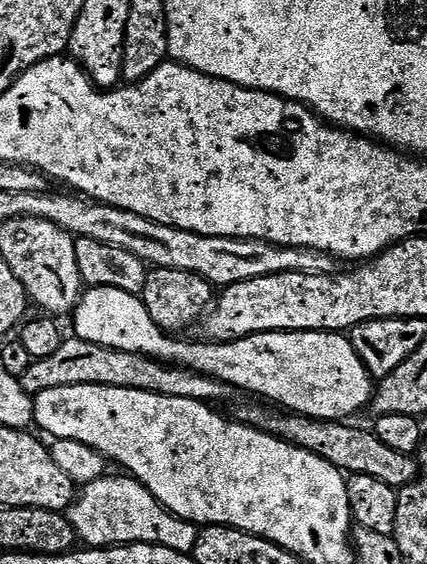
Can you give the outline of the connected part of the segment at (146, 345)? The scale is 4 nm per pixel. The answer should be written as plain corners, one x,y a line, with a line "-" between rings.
98,286
88,287
78,298
76,306
73,307
71,315
73,321
72,333
76,337
87,340
91,344
99,344
103,348
115,348
119,352
135,352
136,354
145,354
149,358
155,358
158,362
168,362
170,365
180,365
194,370
205,376
211,376
220,382
226,382
234,391
246,390
249,394
258,394
258,399
264,400
269,404
276,404
278,407
284,408
286,411
294,414
306,414
309,418
322,418
325,422
340,422
349,420
352,414
357,414
361,409
370,405
373,392
375,389
374,379
371,377
368,368
363,364
363,360
359,360
359,356
355,352
355,348
349,343
348,337
341,332
330,332
327,330
280,330
279,332
267,332
266,334
252,334
246,338
235,338
231,342
211,342
208,340
200,340
201,342
184,342
184,337
174,336
172,333
162,330
159,324
155,324
155,320
151,320
151,312
147,312
144,297
132,294
131,292
119,292
119,288
99,288

